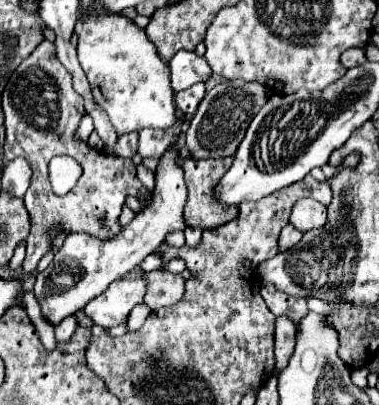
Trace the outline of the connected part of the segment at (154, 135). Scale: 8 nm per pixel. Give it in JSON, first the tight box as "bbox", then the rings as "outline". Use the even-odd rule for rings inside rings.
{"bbox":[139,125,179,159],"outline":[[[179,125],[177,129],[169,129],[169,131],[161,131],[161,129],[141,129],[139,131],[139,155],[145,157],[155,157],[159,159],[165,149],[175,141],[175,135],[179,133]]]}

